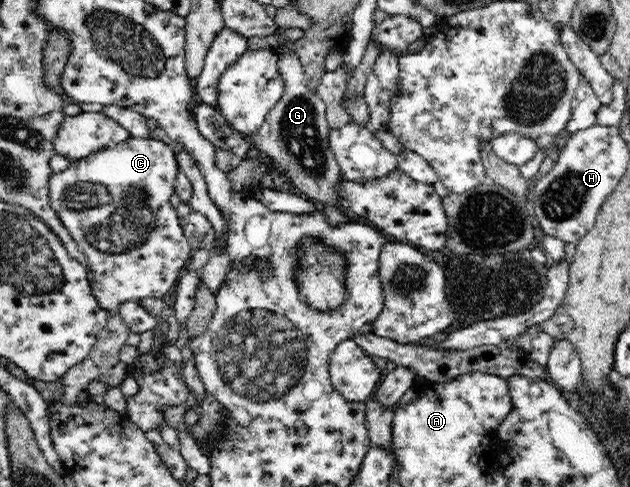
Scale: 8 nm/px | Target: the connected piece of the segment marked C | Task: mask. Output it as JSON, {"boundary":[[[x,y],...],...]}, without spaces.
{"boundary":[[[130,136],[126,141],[115,145],[112,148],[102,149],[92,156],[80,161],[73,161],[65,171],[51,174],[47,183],[47,198],[50,200],[50,208],[54,209],[59,221],[66,227],[70,236],[74,238],[74,243],[82,250],[82,255],[86,257],[88,269],[91,273],[90,287],[93,297],[102,310],[118,312],[117,310],[128,301],[140,302],[145,298],[167,299],[174,292],[179,282],[180,275],[185,271],[190,261],[190,244],[188,238],[183,233],[183,228],[179,223],[179,216],[176,208],[170,204],[170,198],[175,193],[175,181],[180,167],[176,155],[171,147],[160,140],[154,138],[135,138]]]}

